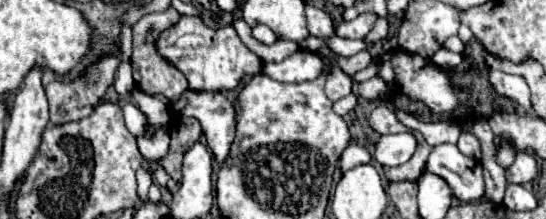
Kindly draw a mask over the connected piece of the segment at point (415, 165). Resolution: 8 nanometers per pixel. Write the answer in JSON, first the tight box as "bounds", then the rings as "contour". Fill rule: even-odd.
{"bounds":[386,128,432,182],"contour":[[[410,128],[410,134],[414,134],[414,138],[418,140],[418,148],[414,152],[414,158],[410,158],[406,164],[402,166],[396,166],[396,168],[386,168],[386,178],[390,182],[402,182],[402,180],[418,180],[420,174],[424,172],[426,168],[426,160],[428,160],[428,154],[432,152],[432,146],[424,140],[424,136],[418,132],[418,130],[412,130]]]}

